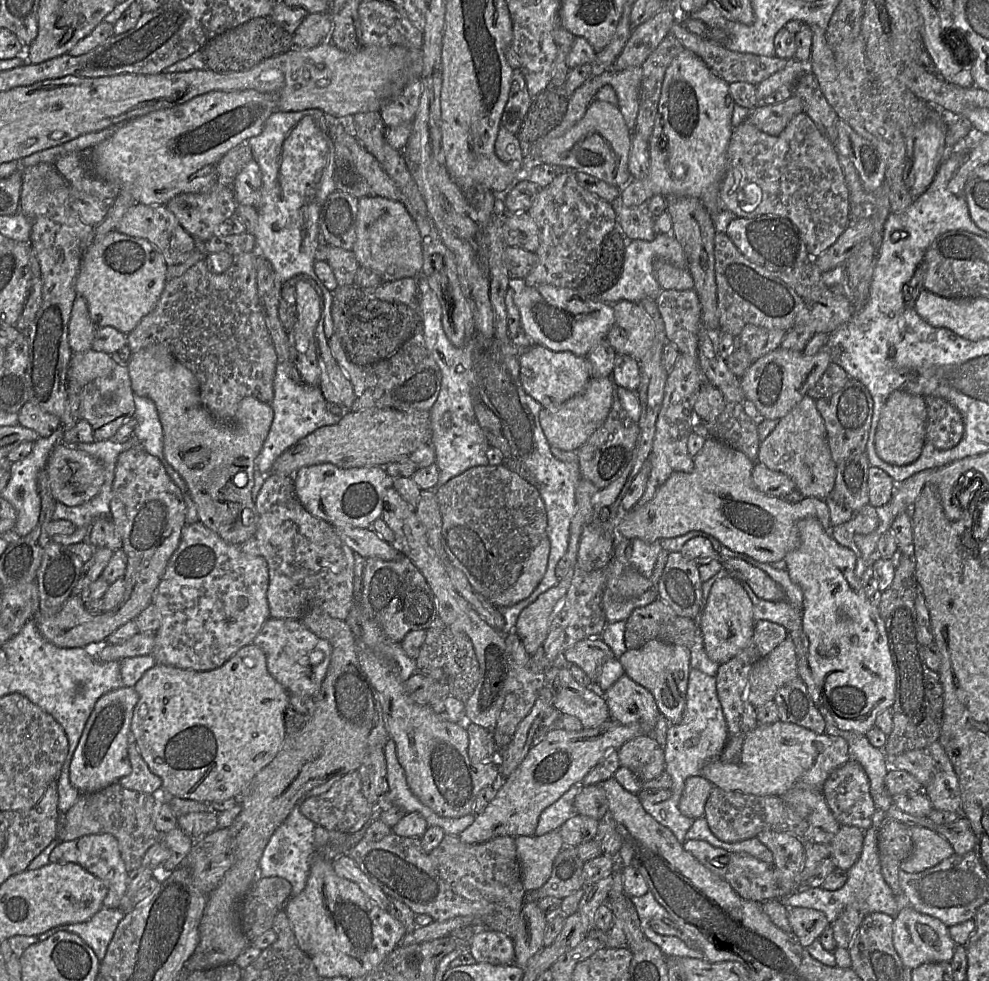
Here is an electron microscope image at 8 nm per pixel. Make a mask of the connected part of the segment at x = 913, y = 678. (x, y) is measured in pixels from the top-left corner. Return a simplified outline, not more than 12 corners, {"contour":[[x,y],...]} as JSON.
{"contour":[[913,558],[876,598],[896,672],[887,758],[940,736],[943,689],[924,660]]}

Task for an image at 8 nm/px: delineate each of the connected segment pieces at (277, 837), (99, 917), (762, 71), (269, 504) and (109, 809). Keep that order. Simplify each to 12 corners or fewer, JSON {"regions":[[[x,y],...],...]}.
{"regions":[[[334,781],[312,788],[270,837],[260,877],[291,883],[301,893],[316,851],[316,824],[301,813],[309,798]],[[102,907],[89,920],[65,924],[38,935],[58,931],[78,935],[101,962],[125,912]],[[670,30],[727,83],[754,85],[795,59],[731,51],[691,33]],[[269,473],[242,552],[268,565],[271,618],[346,620],[354,552]],[[118,782],[80,793],[57,840],[111,834],[126,870],[162,835],[157,796]]]}

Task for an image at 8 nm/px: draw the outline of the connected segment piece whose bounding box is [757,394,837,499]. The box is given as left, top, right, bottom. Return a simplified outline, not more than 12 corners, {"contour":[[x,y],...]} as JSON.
{"contour":[[806,394],[760,443],[757,463],[826,499],[837,464]]}

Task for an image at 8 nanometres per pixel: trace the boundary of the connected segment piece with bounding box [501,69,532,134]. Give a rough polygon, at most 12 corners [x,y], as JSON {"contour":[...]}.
{"contour":[[513,69],[501,126],[517,134],[531,100],[524,74]]}

